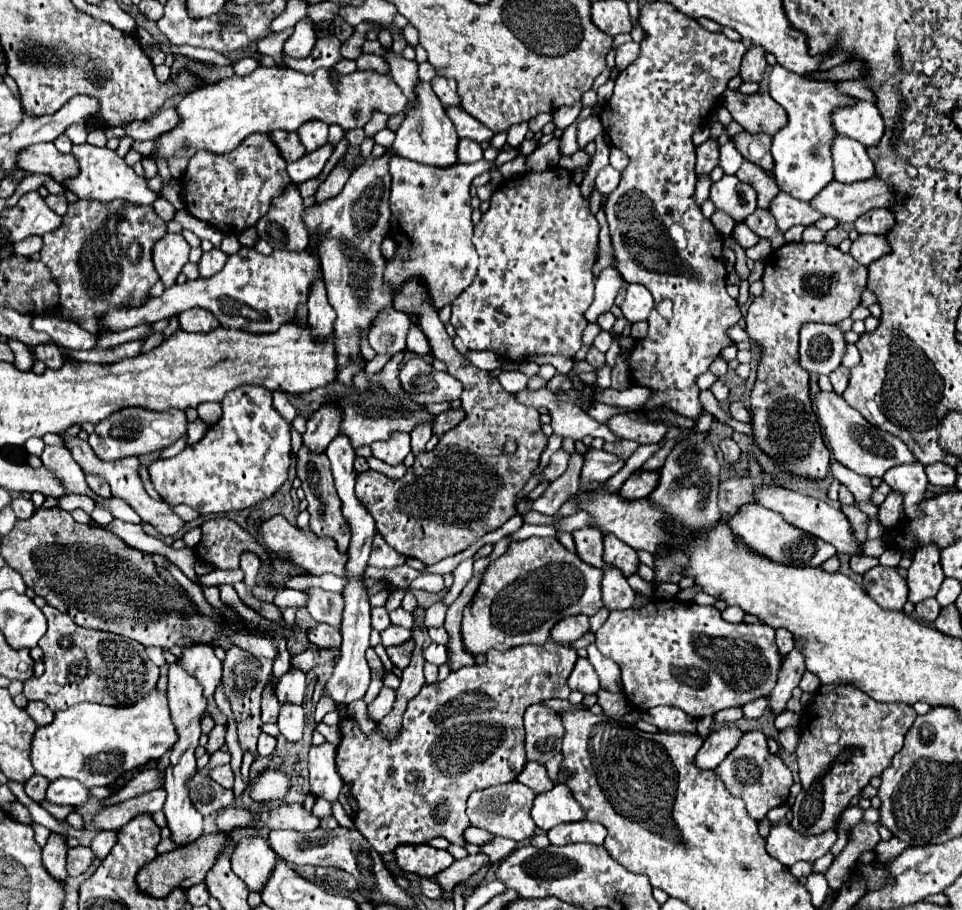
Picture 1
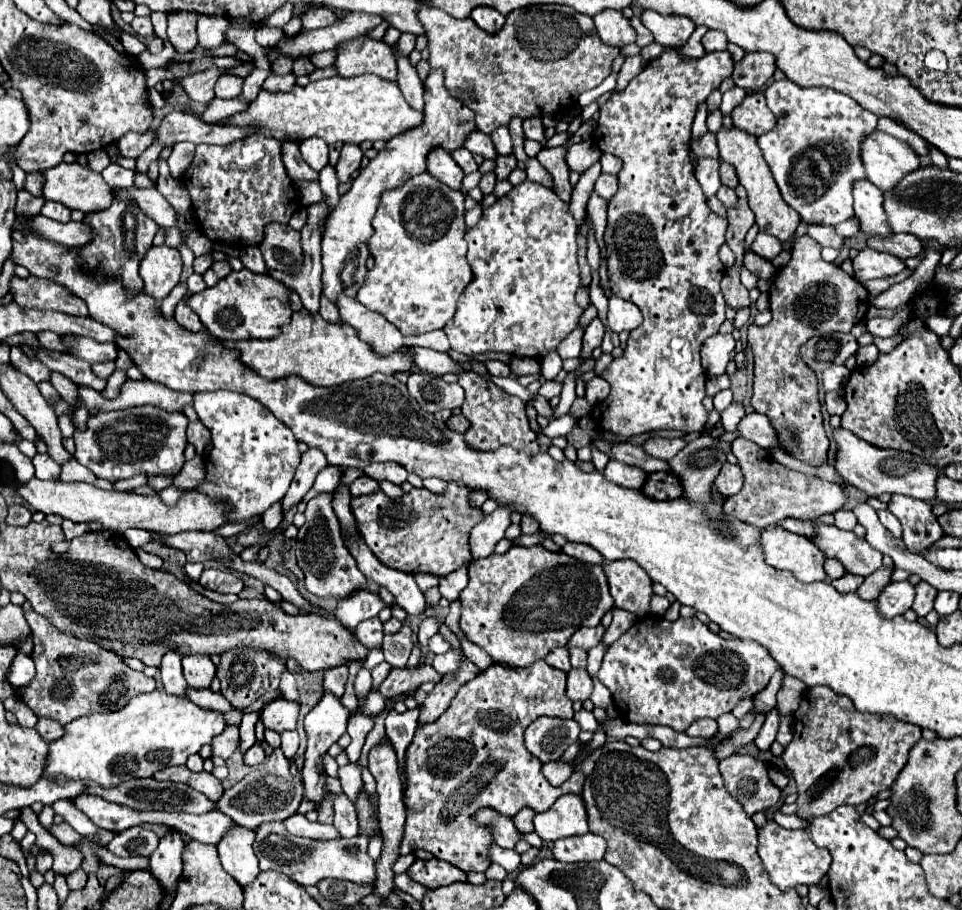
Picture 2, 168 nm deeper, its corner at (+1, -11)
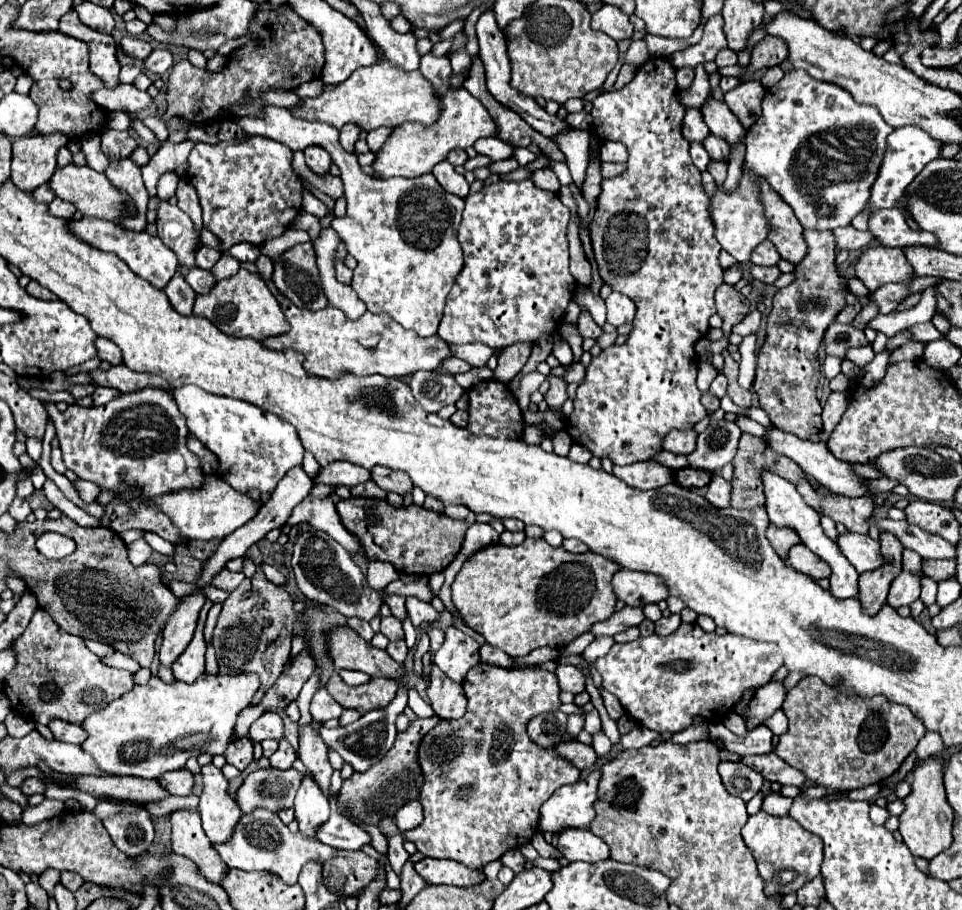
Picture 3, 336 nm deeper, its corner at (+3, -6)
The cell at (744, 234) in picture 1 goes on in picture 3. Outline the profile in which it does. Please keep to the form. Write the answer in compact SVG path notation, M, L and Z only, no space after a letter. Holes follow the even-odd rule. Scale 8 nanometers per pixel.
M752 263L750 273L752 273L752 277L754 277L754 279L758 279L758 281L764 281L764 283L772 285L772 283L778 279L780 269L778 269L778 267L760 267L760 265Z

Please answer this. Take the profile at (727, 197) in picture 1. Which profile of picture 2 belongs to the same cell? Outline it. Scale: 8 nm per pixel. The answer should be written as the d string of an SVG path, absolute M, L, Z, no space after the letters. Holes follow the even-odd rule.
M722 186L722 188L718 190L718 194L716 194L716 196L718 196L718 200L720 200L726 208L734 206L734 204L736 204L736 200L738 200L738 198L736 198L736 194L734 194L734 190L732 190L732 188L728 188L728 186Z

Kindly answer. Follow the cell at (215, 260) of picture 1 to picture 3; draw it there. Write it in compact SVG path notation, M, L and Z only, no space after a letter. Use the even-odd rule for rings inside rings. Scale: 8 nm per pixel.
M222 255L220 261L212 267L212 275L214 275L216 281L220 281L220 279L224 279L224 277L234 275L238 269L240 269L240 263L238 263L234 257L230 257L230 255Z

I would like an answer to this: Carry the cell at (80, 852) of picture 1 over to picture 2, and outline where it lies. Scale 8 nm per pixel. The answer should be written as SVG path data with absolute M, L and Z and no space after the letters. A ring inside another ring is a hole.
M76 870L76 872L72 872L72 874L66 876L66 882L68 882L68 888L70 888L70 890L80 890L80 888L84 888L86 880L88 880L88 876L86 876L84 870Z

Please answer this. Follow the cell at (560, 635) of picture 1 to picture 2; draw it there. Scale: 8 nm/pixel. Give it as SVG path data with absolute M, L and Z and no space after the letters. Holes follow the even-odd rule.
M602 624L596 626L596 628L580 628L580 630L576 630L576 634L570 638L568 648L576 646L576 648L588 650L588 648L592 648L592 646L598 646L598 644L602 642L604 632L606 632L606 628L604 628Z

